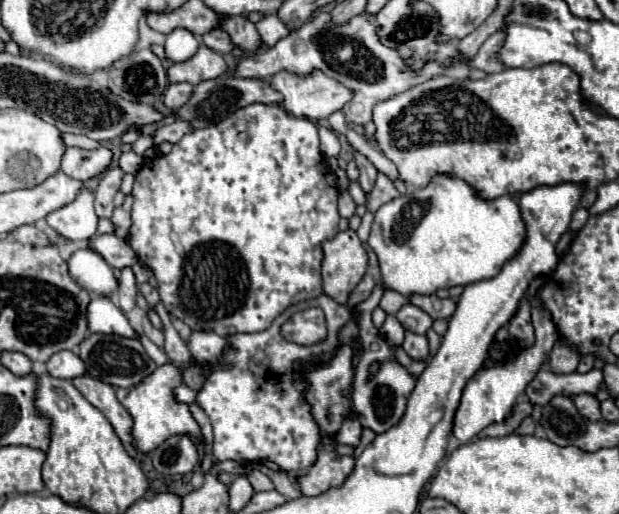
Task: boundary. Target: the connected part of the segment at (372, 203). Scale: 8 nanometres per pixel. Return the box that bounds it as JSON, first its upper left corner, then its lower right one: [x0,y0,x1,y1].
[367,172,401,212]

